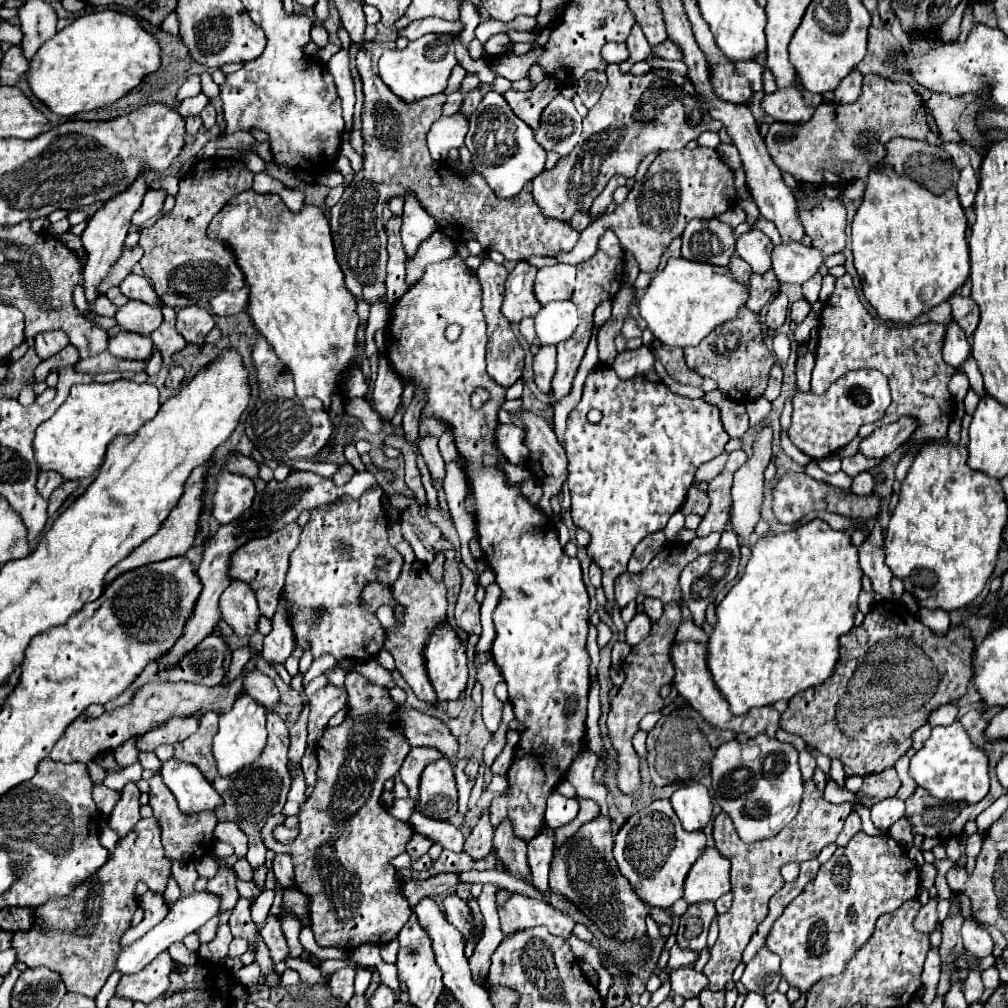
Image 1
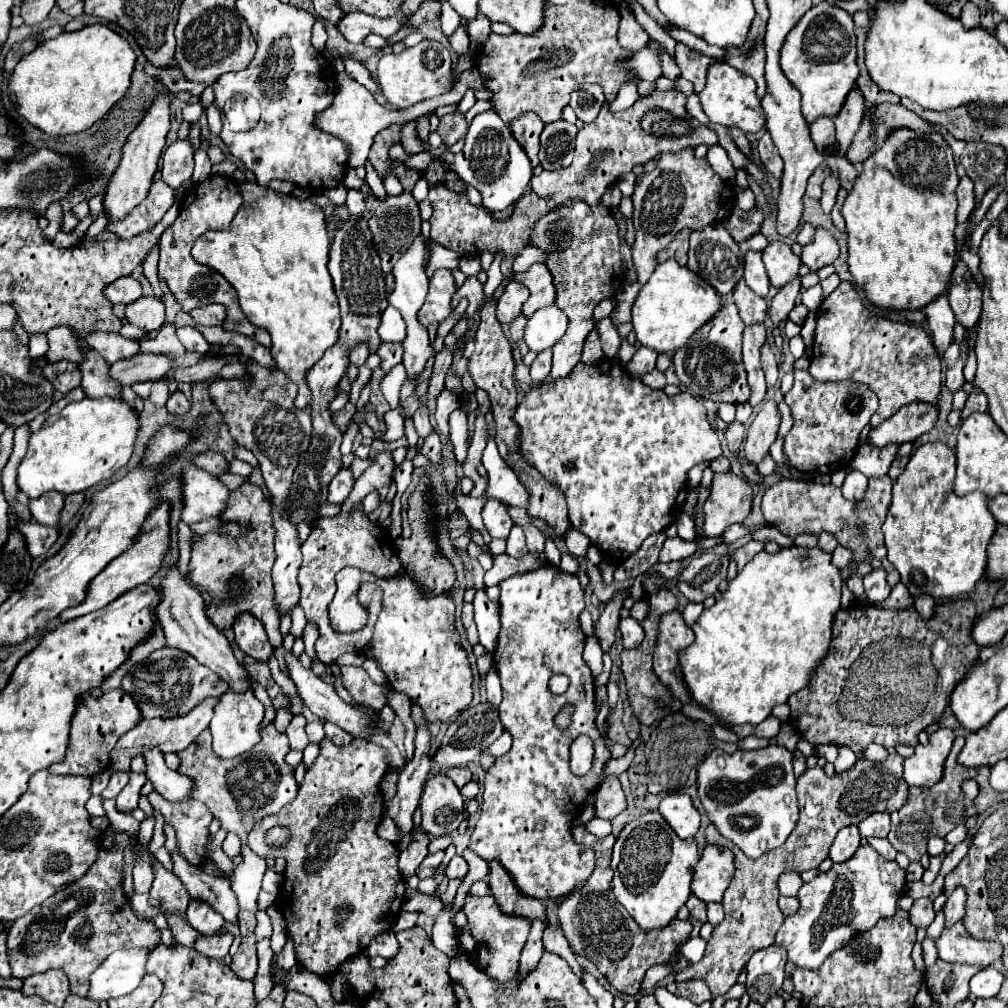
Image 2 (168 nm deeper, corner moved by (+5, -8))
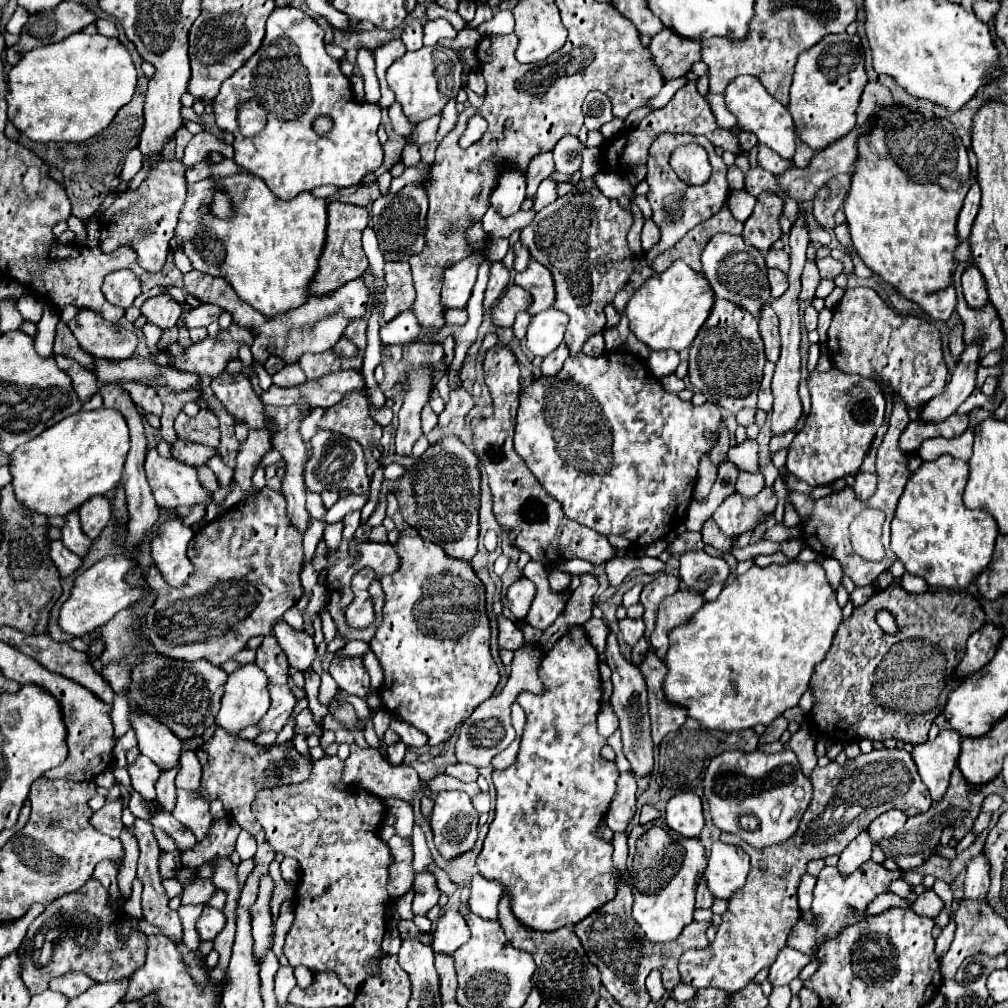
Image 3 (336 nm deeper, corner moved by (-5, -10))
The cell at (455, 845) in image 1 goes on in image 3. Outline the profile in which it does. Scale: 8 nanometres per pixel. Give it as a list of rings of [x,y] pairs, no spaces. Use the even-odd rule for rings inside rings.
[[[475,874],[471,878],[471,910],[487,920],[497,918],[497,902],[501,898],[501,888],[495,884],[495,880],[483,880],[481,874]]]

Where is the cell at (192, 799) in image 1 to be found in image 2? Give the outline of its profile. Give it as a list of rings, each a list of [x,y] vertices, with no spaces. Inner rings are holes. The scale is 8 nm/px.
[[[159,748],[143,750],[143,758],[147,764],[147,778],[159,794],[163,794],[171,802],[189,800],[189,786],[193,786],[193,782],[189,782],[189,778],[185,778],[183,774],[169,770]]]

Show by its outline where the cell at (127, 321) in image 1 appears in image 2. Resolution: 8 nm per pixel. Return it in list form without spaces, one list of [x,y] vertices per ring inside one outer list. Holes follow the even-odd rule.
[[[141,296],[127,306],[127,322],[153,332],[165,322],[165,304],[153,296]]]

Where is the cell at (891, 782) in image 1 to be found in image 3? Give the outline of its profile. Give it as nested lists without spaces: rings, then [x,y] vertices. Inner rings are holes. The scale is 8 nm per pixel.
[[[897,748],[861,754],[845,766],[817,766],[809,780],[813,784],[813,800],[803,814],[797,834],[785,844],[755,850],[745,840],[739,840],[739,836],[721,832],[721,842],[737,844],[751,856],[751,872],[745,886],[729,898],[729,908],[723,914],[713,944],[703,950],[687,950],[681,956],[679,972],[683,984],[691,984],[695,990],[715,986],[727,992],[739,992],[739,988],[745,988],[761,968],[773,964],[801,916],[797,908],[797,884],[807,870],[807,862],[841,854],[861,830],[867,830],[879,814],[891,808],[913,816],[925,812],[933,802],[917,774],[911,754]]]

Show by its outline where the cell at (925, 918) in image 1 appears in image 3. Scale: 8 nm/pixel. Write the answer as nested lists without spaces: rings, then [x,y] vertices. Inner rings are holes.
[[[925,890],[911,906],[919,916],[927,916],[927,918],[937,918],[939,912],[945,908],[943,900],[933,892],[933,890]]]

